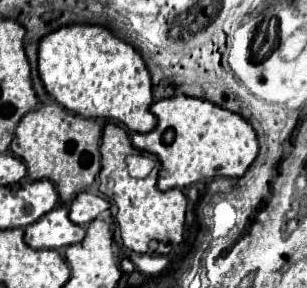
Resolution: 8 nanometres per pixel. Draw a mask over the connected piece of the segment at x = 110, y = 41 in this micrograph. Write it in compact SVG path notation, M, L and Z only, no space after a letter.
M73 24L63 26L47 34L39 44L39 76L45 84L45 90L73 114L83 118L109 118L125 124L131 132L145 134L155 128L157 118L151 114L149 106L153 104L151 94L151 76L143 64L143 58L135 52L133 46L113 36L103 26L91 24Z

